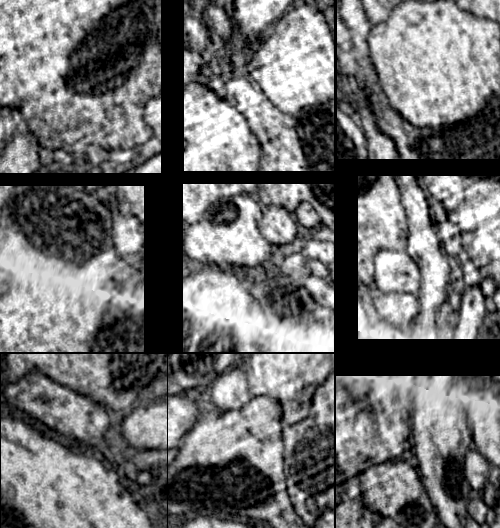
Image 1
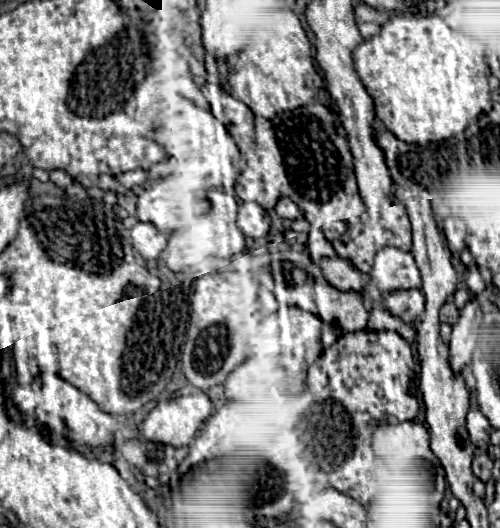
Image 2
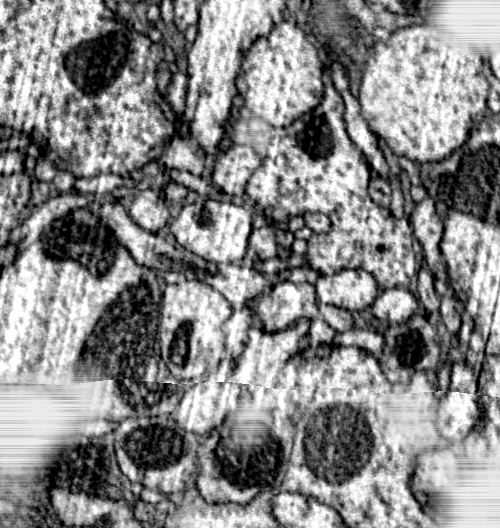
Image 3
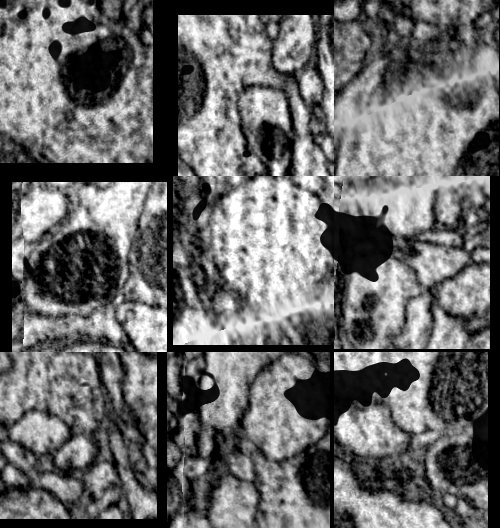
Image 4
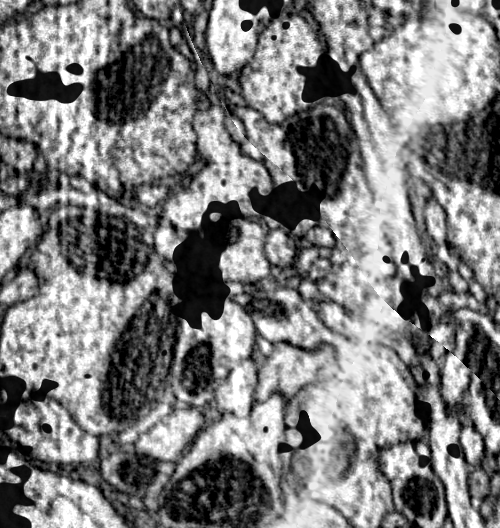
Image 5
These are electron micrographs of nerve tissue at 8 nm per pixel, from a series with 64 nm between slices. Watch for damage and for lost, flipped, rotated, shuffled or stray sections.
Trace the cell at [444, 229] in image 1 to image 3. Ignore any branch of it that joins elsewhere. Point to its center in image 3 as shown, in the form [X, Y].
[428, 227]

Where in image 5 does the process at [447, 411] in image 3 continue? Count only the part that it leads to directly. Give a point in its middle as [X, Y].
[456, 375]

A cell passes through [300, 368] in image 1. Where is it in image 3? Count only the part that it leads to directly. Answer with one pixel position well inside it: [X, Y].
[285, 304]

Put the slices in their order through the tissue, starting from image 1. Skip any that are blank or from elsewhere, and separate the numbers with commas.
1, 2, 5, 4, 3

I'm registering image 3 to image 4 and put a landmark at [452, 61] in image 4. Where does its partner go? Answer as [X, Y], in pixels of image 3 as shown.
[110, 212]

